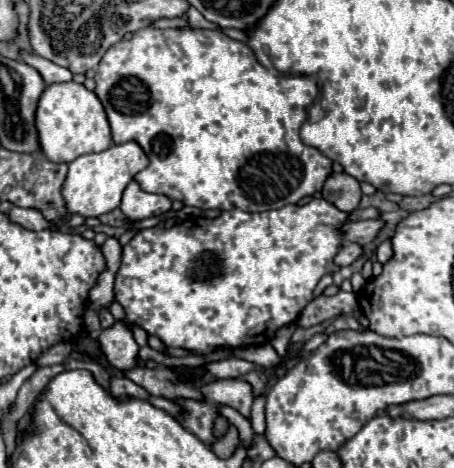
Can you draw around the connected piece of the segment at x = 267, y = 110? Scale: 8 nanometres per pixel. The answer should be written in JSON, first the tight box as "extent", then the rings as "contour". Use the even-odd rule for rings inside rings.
{"extent":[96,29,332,211],"contour":[[[140,29],[132,35],[130,41],[120,41],[108,49],[104,55],[104,61],[100,61],[98,71],[96,71],[96,93],[106,109],[110,127],[112,127],[112,139],[114,143],[124,143],[124,141],[136,141],[144,153],[150,159],[150,165],[136,175],[136,181],[140,187],[148,193],[162,193],[170,199],[178,199],[184,205],[192,205],[198,209],[242,209],[242,211],[270,211],[270,209],[280,209],[282,205],[292,205],[302,201],[304,197],[310,197],[318,193],[332,173],[332,161],[324,157],[318,149],[304,145],[300,139],[300,125],[306,119],[306,107],[310,107],[318,95],[318,85],[310,77],[276,77],[272,75],[266,67],[260,65],[256,59],[252,47],[242,41],[234,41],[228,35],[224,35],[220,29],[206,31],[206,29]]]}

